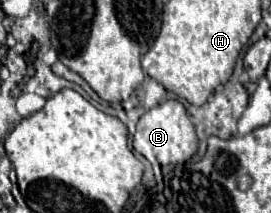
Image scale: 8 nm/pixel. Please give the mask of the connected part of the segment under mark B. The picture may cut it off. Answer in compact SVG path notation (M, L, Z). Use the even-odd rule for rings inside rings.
M169 99L161 105L149 109L147 113L143 113L137 123L137 131L133 135L133 147L149 161L155 159L163 167L169 163L181 163L181 161L191 159L197 153L197 135L195 135L195 127L191 123L183 103L177 99Z

